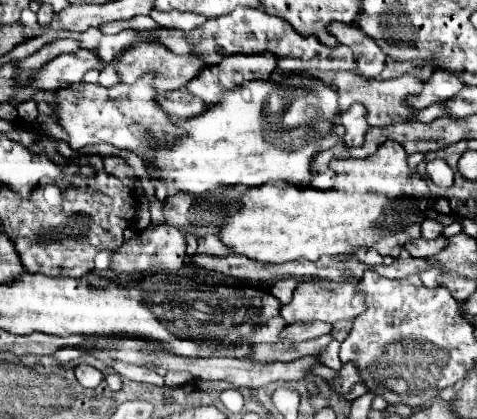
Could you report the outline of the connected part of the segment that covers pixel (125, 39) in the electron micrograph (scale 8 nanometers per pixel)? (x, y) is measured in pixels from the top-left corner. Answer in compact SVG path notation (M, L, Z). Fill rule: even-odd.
M124 29L118 35L102 35L100 43L96 45L96 49L92 49L94 53L98 53L98 57L102 57L102 61L110 63L114 61L114 57L118 57L122 51L130 49L130 45L136 43L136 39L152 39L164 45L162 37L166 37L166 29L154 29L154 31L134 31L134 29Z

